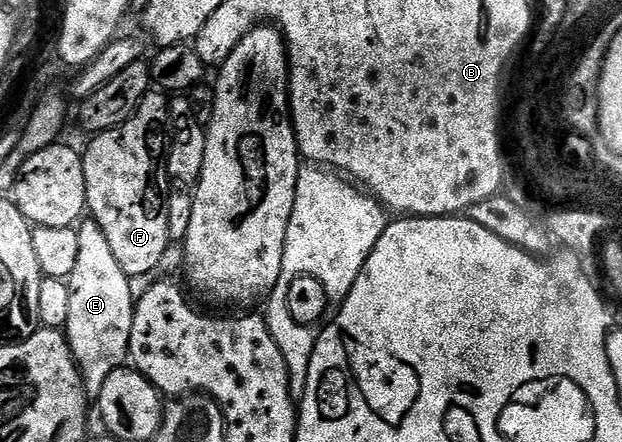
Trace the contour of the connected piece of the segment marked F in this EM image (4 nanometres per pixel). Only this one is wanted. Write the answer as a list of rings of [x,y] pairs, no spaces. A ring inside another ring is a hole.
[[[164,93],[146,94],[124,126],[90,137],[89,147],[83,150],[88,217],[103,228],[119,268],[129,278],[156,270],[171,244],[165,211],[165,199],[171,193],[171,179],[165,170],[171,141],[169,104]]]

